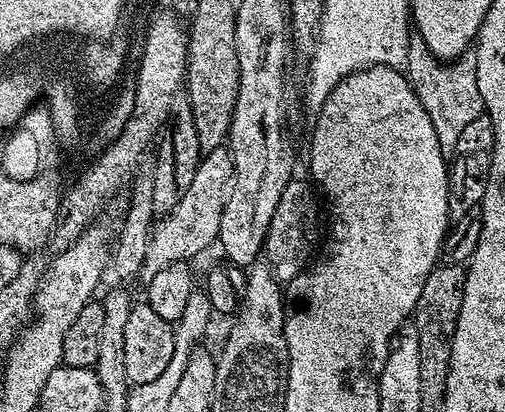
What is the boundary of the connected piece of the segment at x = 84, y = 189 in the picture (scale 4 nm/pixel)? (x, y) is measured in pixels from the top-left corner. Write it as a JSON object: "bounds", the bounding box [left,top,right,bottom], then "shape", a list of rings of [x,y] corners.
{"bounds":[52,20,188,250],"shape":[[[160,20],[154,25],[153,32],[150,33],[149,49],[146,49],[145,64],[141,64],[138,78],[135,83],[135,107],[132,109],[131,117],[123,127],[122,133],[111,142],[106,150],[98,157],[89,162],[87,169],[71,183],[63,192],[62,202],[58,209],[58,223],[54,227],[52,234],[53,244],[58,244],[59,250],[66,249],[72,243],[80,239],[84,230],[93,226],[101,215],[102,208],[121,189],[122,184],[129,182],[135,176],[134,168],[142,161],[142,156],[146,153],[146,144],[159,136],[158,128],[165,126],[170,120],[171,110],[174,108],[174,101],[183,92],[186,79],[186,48],[188,47],[188,33],[178,29],[174,20]]]}

